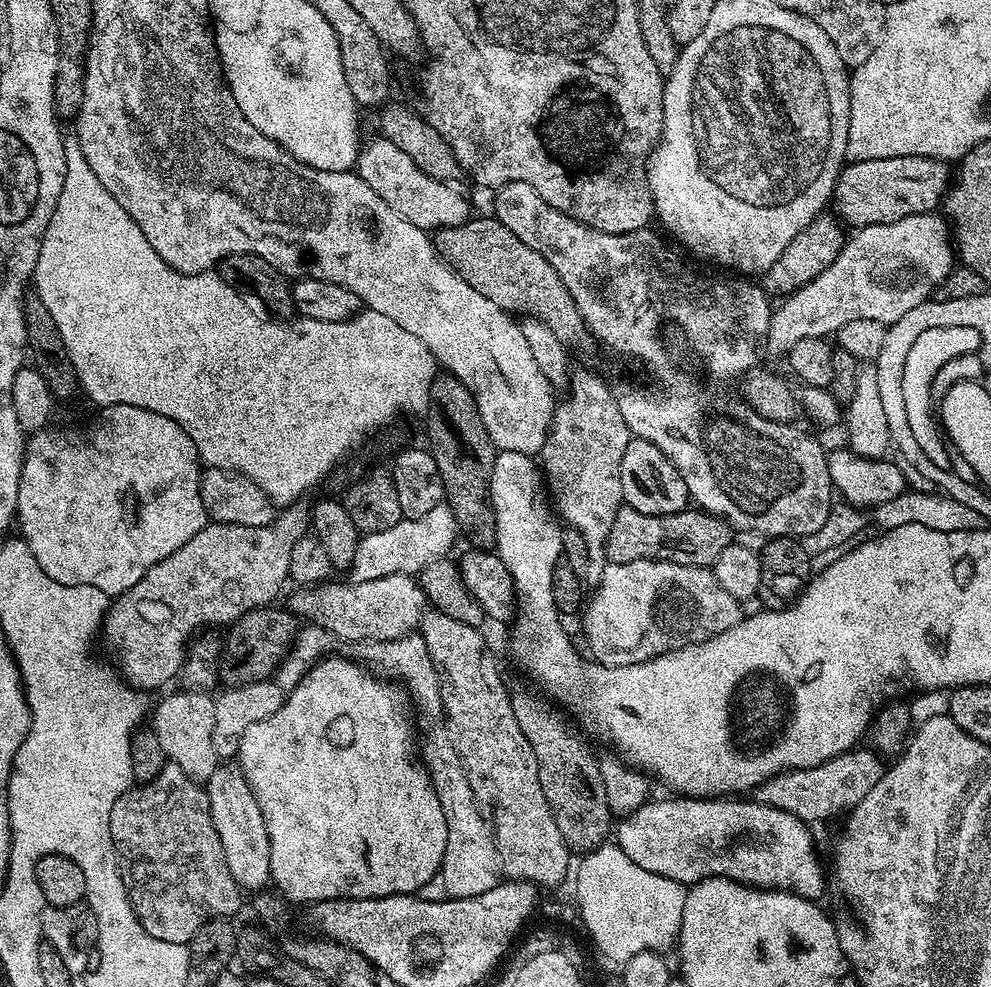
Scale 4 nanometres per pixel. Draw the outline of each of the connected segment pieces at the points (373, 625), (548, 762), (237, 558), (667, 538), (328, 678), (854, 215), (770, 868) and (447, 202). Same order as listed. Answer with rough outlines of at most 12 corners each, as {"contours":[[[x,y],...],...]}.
{"contours":[[[413,577],[297,587],[287,611],[357,646],[419,629]],[[513,691],[514,718],[569,849],[614,828],[597,753],[551,699]],[[310,512],[205,524],[109,603],[137,690],[181,675],[191,632],[267,608]],[[621,506],[608,564],[715,565],[731,524],[703,510]],[[329,655],[242,734],[285,901],[419,893],[410,697]],[[929,156],[853,160],[830,204],[853,229],[936,212],[950,187]],[[742,798],[649,799],[615,825],[650,874],[819,901],[805,821]],[[394,142],[361,147],[354,171],[425,230],[469,219],[455,183],[430,178]]]}

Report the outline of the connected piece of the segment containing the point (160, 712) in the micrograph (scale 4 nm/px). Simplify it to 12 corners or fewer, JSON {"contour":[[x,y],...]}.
{"contour":[[166,697],[150,716],[165,757],[206,782],[218,766],[216,701]]}

